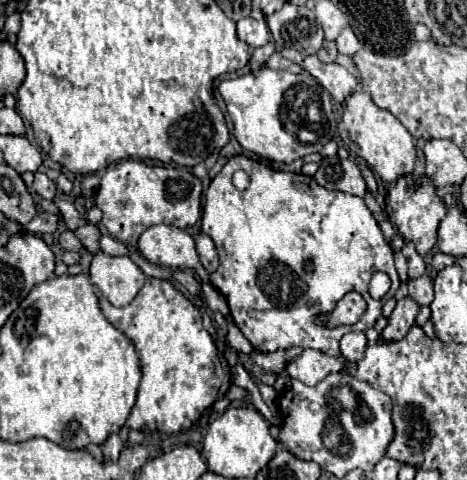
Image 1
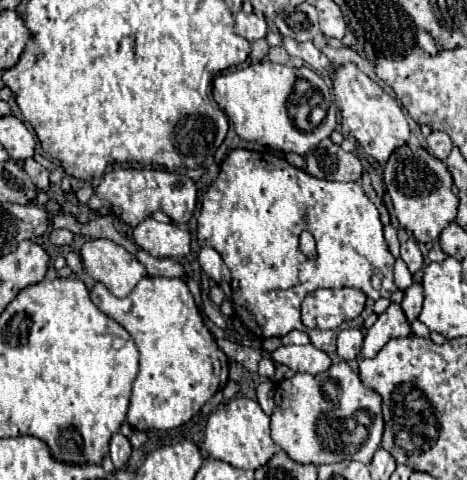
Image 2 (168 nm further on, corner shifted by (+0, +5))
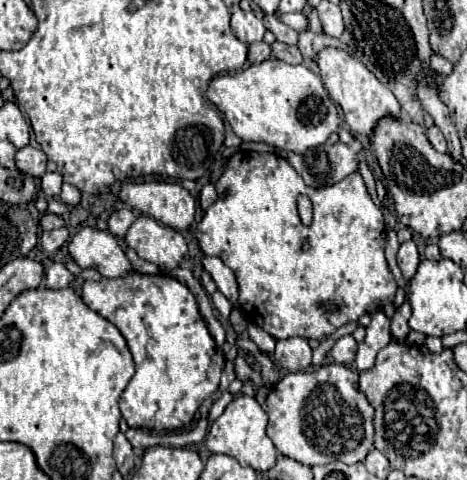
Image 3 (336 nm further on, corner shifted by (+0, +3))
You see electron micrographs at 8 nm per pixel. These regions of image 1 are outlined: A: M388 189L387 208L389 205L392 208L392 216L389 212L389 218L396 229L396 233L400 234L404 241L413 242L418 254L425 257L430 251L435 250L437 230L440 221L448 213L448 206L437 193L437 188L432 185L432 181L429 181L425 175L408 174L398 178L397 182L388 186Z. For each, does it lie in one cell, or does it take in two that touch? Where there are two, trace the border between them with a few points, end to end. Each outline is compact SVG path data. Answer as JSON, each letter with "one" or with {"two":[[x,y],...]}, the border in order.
{"A":"one"}

